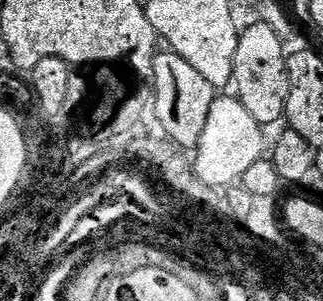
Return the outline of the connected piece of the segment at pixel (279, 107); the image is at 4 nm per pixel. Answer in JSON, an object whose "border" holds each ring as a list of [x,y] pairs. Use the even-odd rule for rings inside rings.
{"border":[[[254,22],[239,33],[239,45],[235,55],[233,88],[253,118],[262,126],[269,126],[284,119],[286,102],[290,92],[290,74],[287,72],[288,49],[283,49],[284,37],[273,27]]]}

